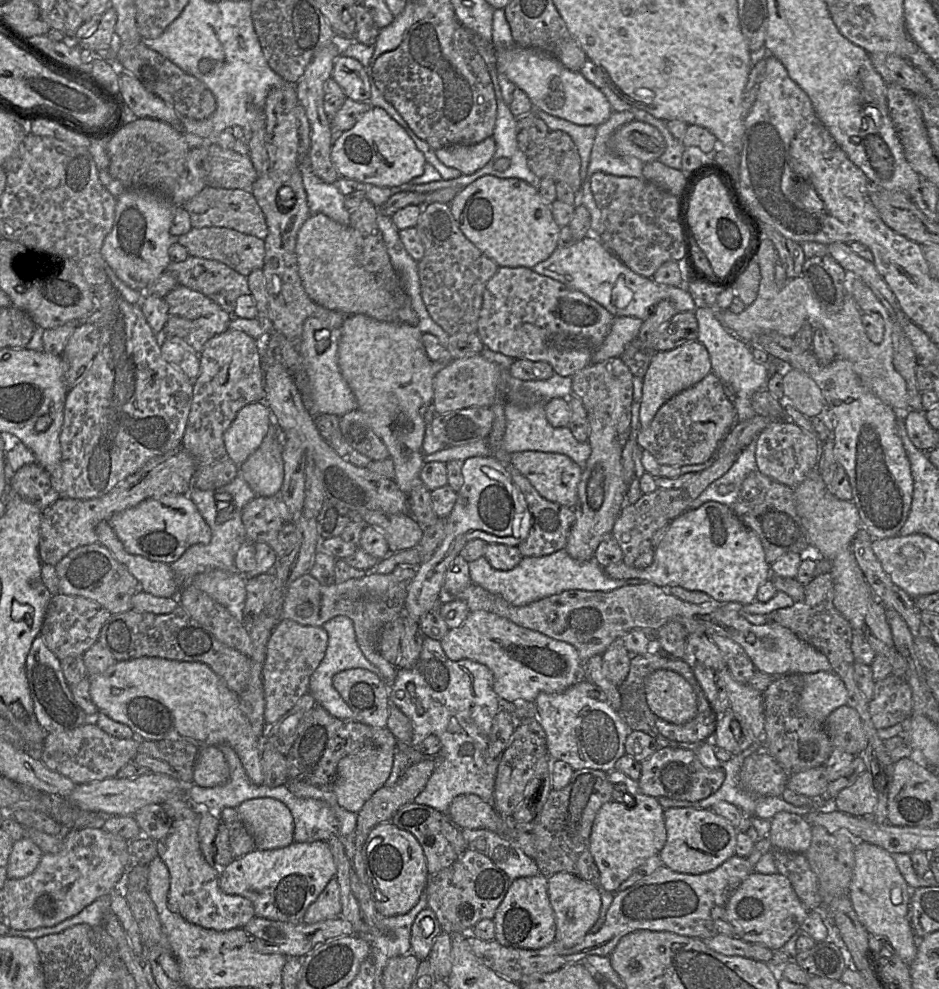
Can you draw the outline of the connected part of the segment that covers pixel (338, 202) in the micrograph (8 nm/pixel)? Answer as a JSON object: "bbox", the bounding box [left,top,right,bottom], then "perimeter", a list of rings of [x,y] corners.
{"bbox":[299,156,351,226],"perimeter":[[[308,156],[301,159],[299,169],[311,213],[323,213],[342,225],[350,226],[351,212],[345,208],[345,195],[336,184],[326,183],[317,177],[311,169]]]}

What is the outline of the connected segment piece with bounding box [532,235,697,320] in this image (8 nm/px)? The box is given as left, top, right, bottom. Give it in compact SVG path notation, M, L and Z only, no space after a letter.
M589 235L576 241L569 247L557 247L546 260L533 268L534 272L555 279L566 286L578 290L606 308L614 317L630 316L646 320L656 305L662 300L670 301L679 312L694 312L697 307L687 289L665 284L659 284L652 278L638 275L628 268L614 253L612 253L596 236Z

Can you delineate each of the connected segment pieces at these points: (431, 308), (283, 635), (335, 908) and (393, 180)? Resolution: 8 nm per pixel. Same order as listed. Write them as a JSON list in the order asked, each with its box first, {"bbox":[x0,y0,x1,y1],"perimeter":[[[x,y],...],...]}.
[{"bbox":[417,203,499,336],"perimeter":[[[447,203],[423,205],[417,229],[424,244],[424,256],[418,262],[421,295],[430,316],[449,336],[476,333],[485,286],[499,266],[465,237]]]},{"bbox":[263,618,328,725],"perimeter":[[[287,618],[280,619],[267,642],[263,664],[265,724],[273,725],[308,692],[310,677],[324,658],[327,643],[328,634],[322,627],[301,625]]]},{"bbox":[303,877,341,924],"perimeter":[[[333,877],[317,899],[308,907],[303,922],[313,924],[316,922],[334,919],[341,913],[340,886]]]},{"bbox":[332,107,424,187],"perimeter":[[[372,107],[350,130],[335,139],[332,162],[341,177],[357,180],[365,186],[395,187],[423,174],[424,154],[413,139],[383,108]]]}]

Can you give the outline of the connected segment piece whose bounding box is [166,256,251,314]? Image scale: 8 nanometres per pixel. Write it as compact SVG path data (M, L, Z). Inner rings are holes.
M189 256L185 261L171 262L166 271L171 272L179 284L206 295L231 314L234 313L237 298L251 293L247 276L217 260Z

